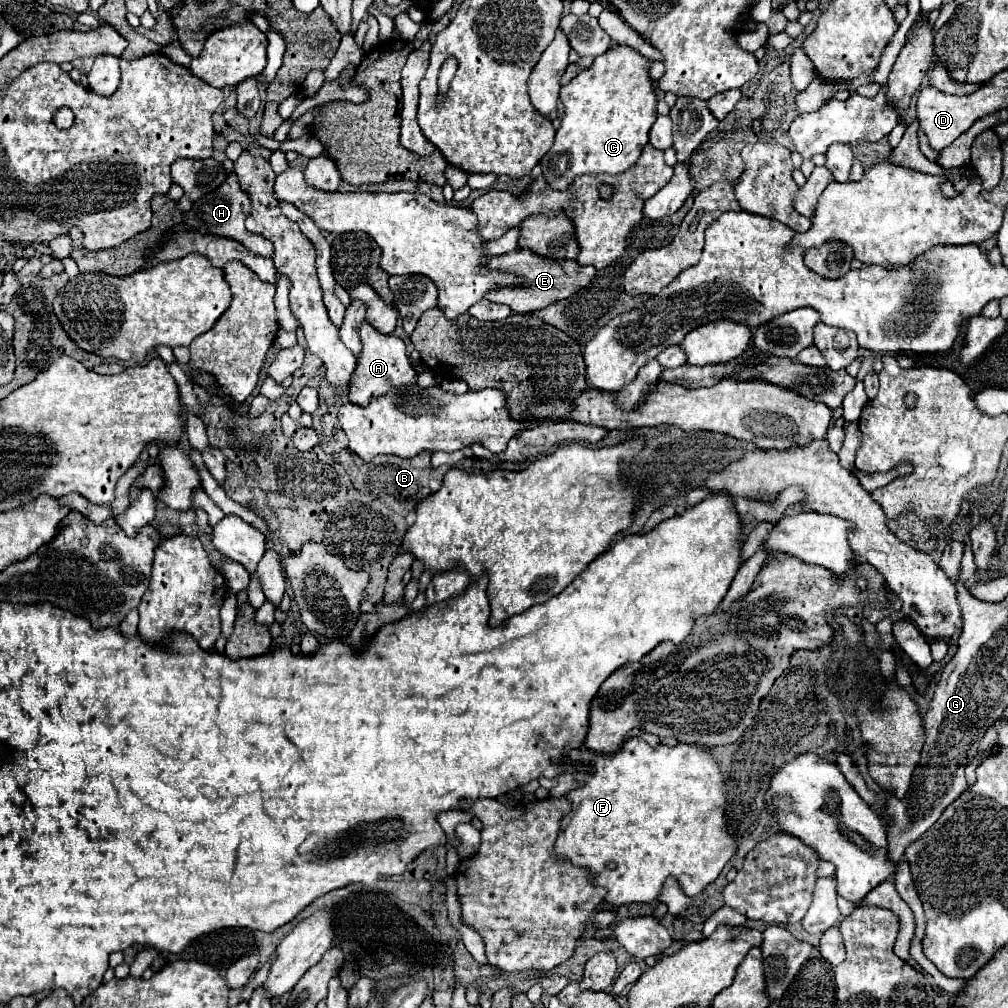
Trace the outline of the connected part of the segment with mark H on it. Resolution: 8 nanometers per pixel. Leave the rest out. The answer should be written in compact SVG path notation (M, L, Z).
M232 172L232 174L228 174L228 180L222 182L214 192L206 194L204 198L200 198L198 202L192 204L192 210L186 214L186 224L194 230L200 230L202 234L216 234L216 236L238 240L240 244L254 250L256 254L272 258L274 256L274 246L264 236L258 236L258 234L246 230L244 222L246 222L248 214L250 214L250 196L248 196L248 192L244 192L240 188L238 178Z

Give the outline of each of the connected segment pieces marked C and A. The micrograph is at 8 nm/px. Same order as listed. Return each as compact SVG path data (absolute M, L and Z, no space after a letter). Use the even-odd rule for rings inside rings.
M630 46L610 48L598 56L594 64L582 70L570 84L562 86L560 98L564 102L564 116L556 132L552 150L540 160L546 184L554 190L566 190L576 176L584 174L622 174L636 164L642 148L648 144L648 130L656 120L656 94L648 74L648 60Z
M364 322L360 326L360 338L362 338L364 348L362 348L362 354L358 356L358 368L354 372L352 388L348 394L352 404L366 406L372 398L384 396L384 392L416 384L416 370L412 368L412 362L406 356L406 346L398 336L394 336L394 334L386 336L386 334L378 332L374 326Z

